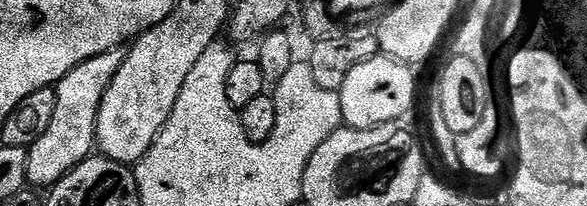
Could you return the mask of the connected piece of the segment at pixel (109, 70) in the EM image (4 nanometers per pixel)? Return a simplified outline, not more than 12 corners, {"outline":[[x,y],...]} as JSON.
{"outline":[[125,52],[100,53],[56,84],[28,183],[51,189],[97,150],[98,109]]}

